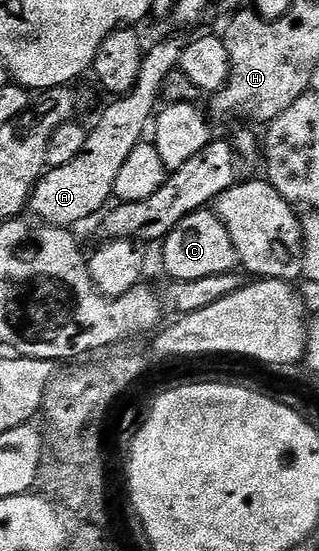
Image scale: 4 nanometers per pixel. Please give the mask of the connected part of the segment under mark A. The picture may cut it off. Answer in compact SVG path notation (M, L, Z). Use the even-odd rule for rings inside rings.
M166 39L143 54L136 85L128 94L117 96L110 101L114 103L103 109L98 124L89 128L86 150L80 153L80 157L76 157L76 161L68 161L68 165L49 168L34 186L28 207L37 218L70 229L75 226L73 223L82 223L92 218L106 202L114 199L116 176L120 174L124 161L128 161L132 149L136 149L136 145L147 138L152 120L160 107L158 98L162 95L162 86L170 74L178 71L182 48L181 42Z

